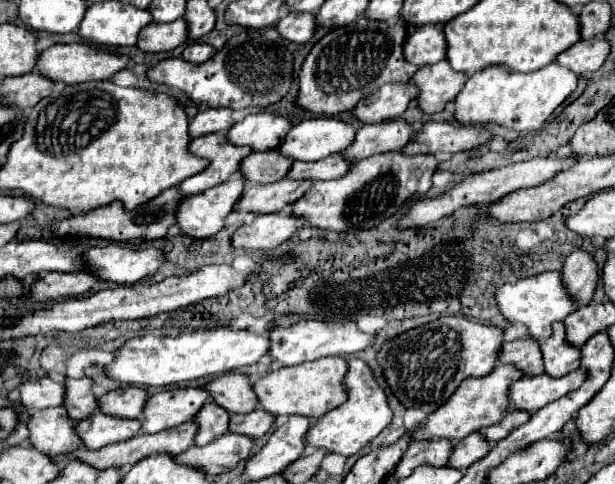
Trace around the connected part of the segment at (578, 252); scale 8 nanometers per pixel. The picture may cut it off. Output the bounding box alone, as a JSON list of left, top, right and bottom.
[561,249,599,305]

